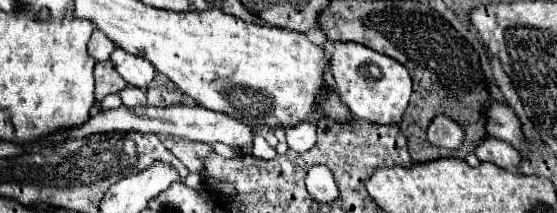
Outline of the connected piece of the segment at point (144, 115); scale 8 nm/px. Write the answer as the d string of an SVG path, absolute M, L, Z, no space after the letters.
M122 105L114 111L100 111L94 117L90 117L90 121L82 125L82 129L74 129L74 133L70 133L70 139L86 137L100 131L130 131L130 129L136 129L142 133L156 133L164 137L202 141L210 145L220 141L236 149L252 147L252 141L254 141L254 129L242 121L236 121L226 113L214 113L204 107L178 107L178 105L170 105L170 107L124 107Z

